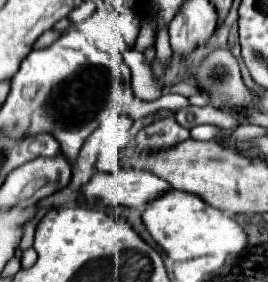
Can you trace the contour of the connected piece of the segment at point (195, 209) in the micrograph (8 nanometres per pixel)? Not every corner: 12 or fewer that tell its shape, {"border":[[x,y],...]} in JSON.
{"border":[[171,188],[141,220],[175,262],[235,254],[247,236],[225,212]]}

